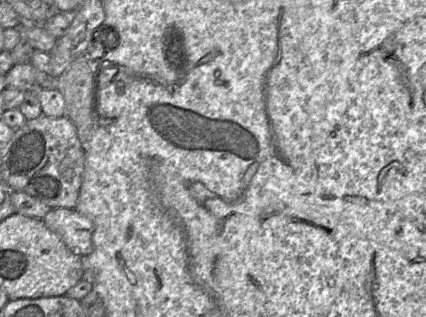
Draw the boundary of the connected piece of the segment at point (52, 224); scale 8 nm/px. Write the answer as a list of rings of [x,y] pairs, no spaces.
[[[51,208],[43,221],[73,253],[87,256],[93,251],[94,224],[75,208]]]

